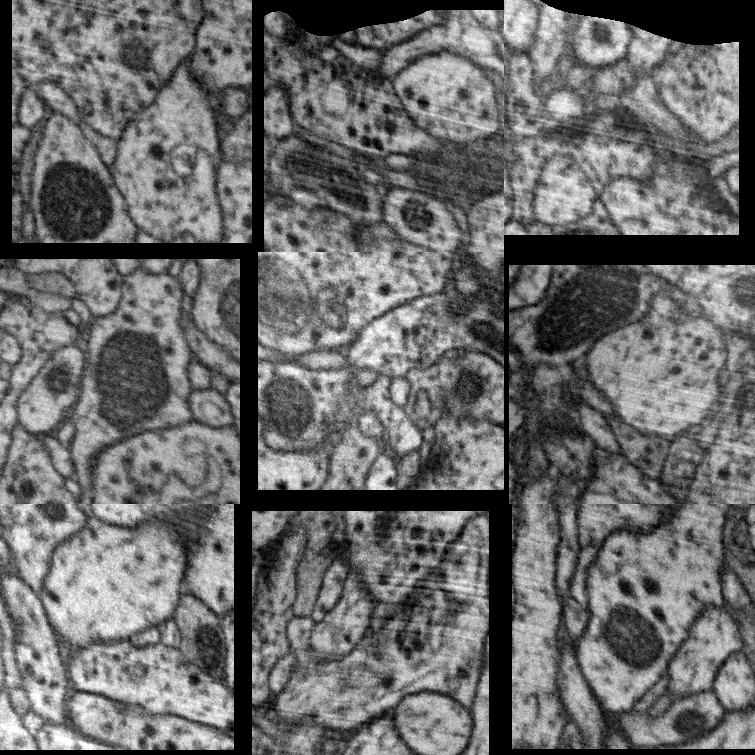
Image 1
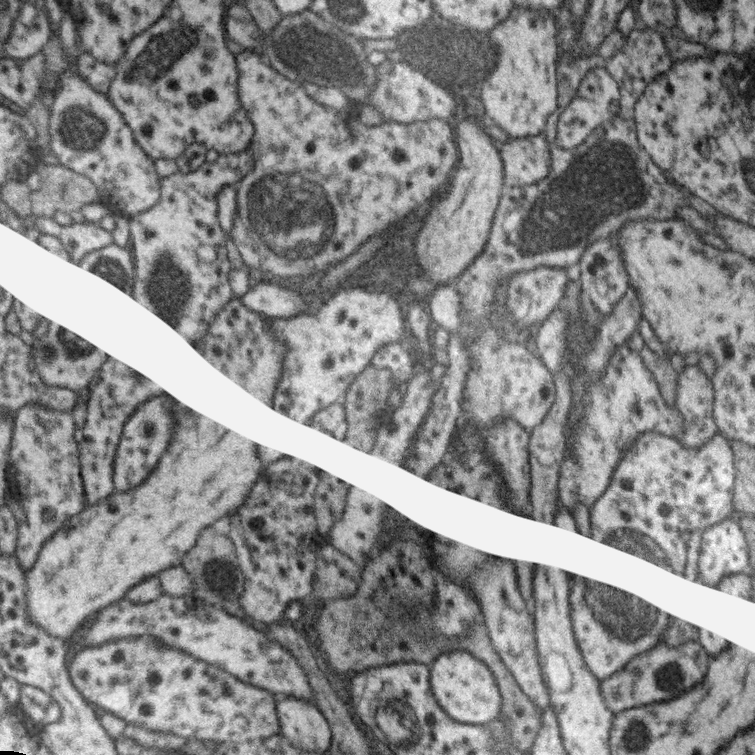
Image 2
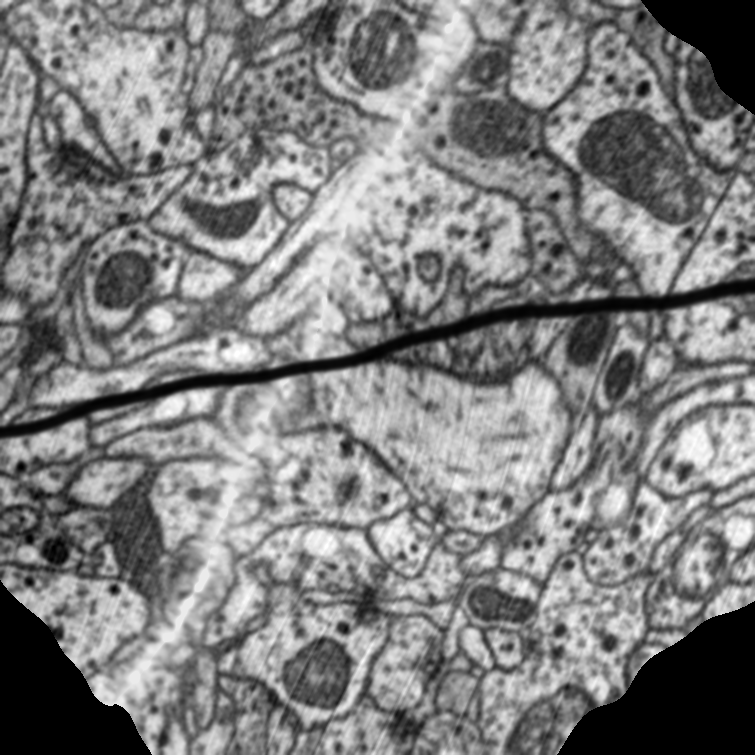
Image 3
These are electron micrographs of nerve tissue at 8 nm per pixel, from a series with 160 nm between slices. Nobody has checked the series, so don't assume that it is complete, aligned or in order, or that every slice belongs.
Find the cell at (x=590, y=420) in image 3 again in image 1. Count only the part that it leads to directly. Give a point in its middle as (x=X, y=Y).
(x=195, y=481)

